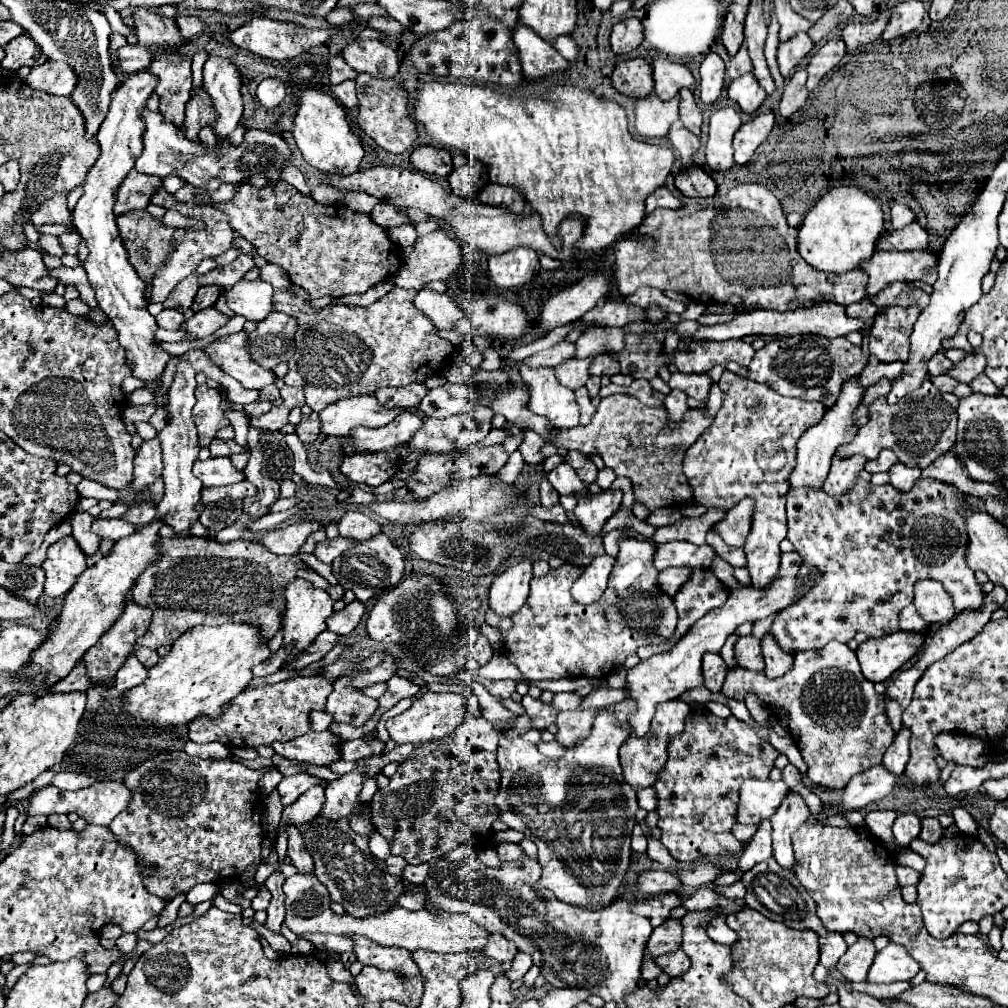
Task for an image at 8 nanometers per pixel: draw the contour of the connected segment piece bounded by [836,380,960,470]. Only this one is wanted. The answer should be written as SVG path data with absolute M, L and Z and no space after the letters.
M924 380L908 398L888 404L886 398L878 398L872 404L870 420L864 424L852 442L840 446L836 454L840 458L862 454L868 460L874 460L884 448L890 448L898 454L900 462L906 466L928 468L940 454L948 452L956 442L956 406L960 398L954 394L942 394L930 380Z

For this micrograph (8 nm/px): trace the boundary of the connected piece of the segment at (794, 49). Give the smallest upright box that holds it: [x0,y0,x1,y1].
[778,32,814,78]

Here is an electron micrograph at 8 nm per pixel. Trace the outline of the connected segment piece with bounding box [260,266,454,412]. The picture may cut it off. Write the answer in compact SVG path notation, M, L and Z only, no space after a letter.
M264 266L260 268L260 278L270 282L274 286L274 304L278 312L284 312L298 320L300 334L296 334L296 354L288 362L288 374L284 376L284 382L288 386L302 386L306 394L306 404L320 412L330 402L350 398L350 396L364 396L372 394L380 386L408 386L412 382L424 382L428 376L440 372L440 368L448 362L448 358L454 352L454 346L438 336L436 326L418 310L414 308L412 300L416 298L416 290L400 290L394 286L390 294L382 296L370 306L342 306L342 304L330 304L322 308L322 316L316 316L318 310L310 310L308 302L294 298L284 288L290 286L290 278L284 270L278 266Z

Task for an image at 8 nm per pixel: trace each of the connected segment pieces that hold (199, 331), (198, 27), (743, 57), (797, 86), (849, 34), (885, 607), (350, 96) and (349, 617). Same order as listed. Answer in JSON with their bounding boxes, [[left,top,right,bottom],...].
[[184,306,230,338],[176,16,206,40],[726,46,752,78],[780,68,808,118],[842,10,890,52],[770,478,984,654],[332,80,358,108],[328,600,366,634]]

